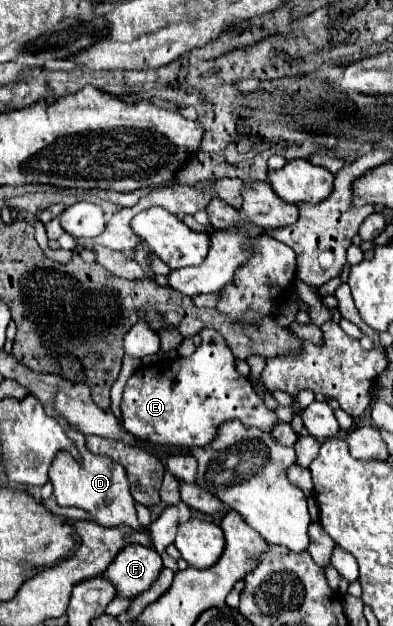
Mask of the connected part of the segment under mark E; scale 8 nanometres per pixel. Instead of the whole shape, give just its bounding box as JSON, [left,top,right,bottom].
[120,327,278,447]

